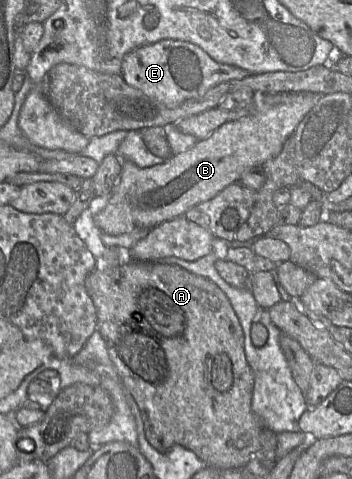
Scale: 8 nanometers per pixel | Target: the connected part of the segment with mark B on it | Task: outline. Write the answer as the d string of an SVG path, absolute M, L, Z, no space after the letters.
M312 92L259 94L247 115L224 123L207 138L198 140L191 149L172 155L163 164L139 168L133 162L123 160L122 171L107 205L94 217L96 226L102 233L117 236L138 228L152 229L165 221L183 216L193 206L212 199L228 185L239 182L247 170L261 168L263 163L279 155L284 143L322 96Z

